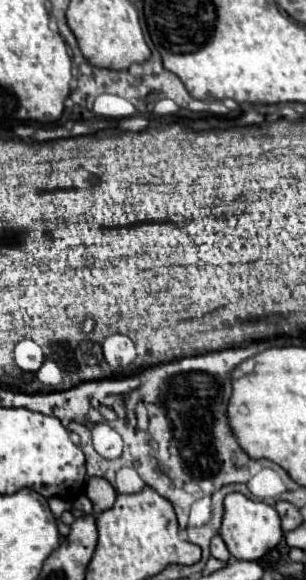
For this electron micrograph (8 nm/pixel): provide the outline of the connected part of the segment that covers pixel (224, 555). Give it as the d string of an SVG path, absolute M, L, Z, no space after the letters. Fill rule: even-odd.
M215 535L215 537L211 539L211 555L213 555L215 559L219 559L219 561L229 561L229 559L231 559L229 549L227 549L227 545L223 543L223 539L221 539L219 535Z

